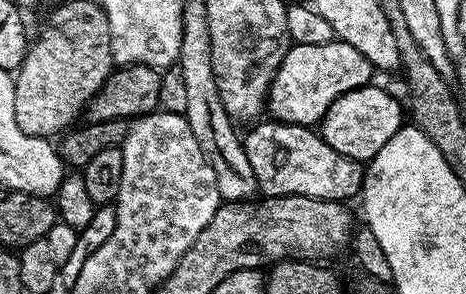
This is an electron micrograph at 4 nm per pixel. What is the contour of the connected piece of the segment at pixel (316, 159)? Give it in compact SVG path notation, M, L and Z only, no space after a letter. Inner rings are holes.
M270 119L269 124L257 122L249 133L244 133L243 143L247 162L255 170L258 189L266 197L306 196L316 200L349 202L361 191L365 169L360 163L327 146L327 142L312 127L304 124L283 124Z

